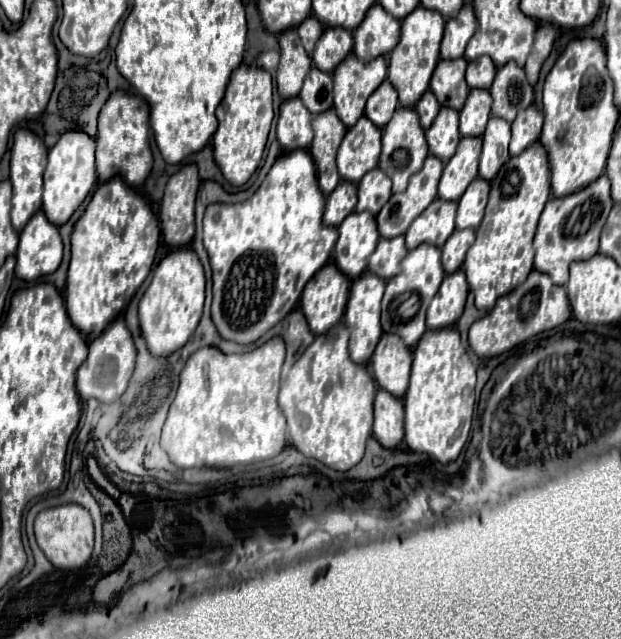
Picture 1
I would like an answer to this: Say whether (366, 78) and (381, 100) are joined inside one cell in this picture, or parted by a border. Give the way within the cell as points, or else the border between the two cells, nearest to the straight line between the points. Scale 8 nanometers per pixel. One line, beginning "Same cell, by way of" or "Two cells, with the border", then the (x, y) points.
Two cells, with the border (365, 116), (365, 108), (368, 99), (372, 96), (372, 93), (376, 92), (376, 89), (382, 84), (382, 81), (384, 81), (384, 79), (387, 78)

